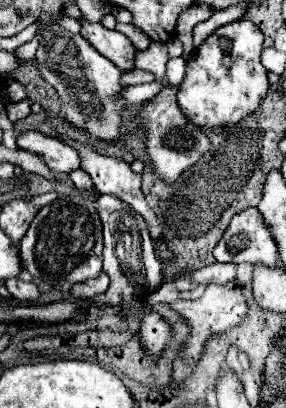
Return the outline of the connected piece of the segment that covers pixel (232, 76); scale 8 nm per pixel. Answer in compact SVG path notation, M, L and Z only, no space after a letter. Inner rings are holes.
M236 20L220 26L204 40L202 46L196 48L196 54L186 62L186 76L178 90L178 106L188 120L202 128L222 128L222 124L238 124L242 116L248 116L258 108L258 104L262 104L270 88L268 72L260 64L262 40L264 36L256 24L250 24L250 20Z

